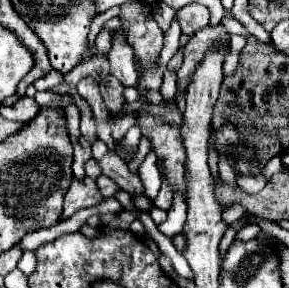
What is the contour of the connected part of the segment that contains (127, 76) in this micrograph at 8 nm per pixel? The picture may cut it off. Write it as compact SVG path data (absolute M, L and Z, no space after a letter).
M123 30L112 34L112 48L108 54L110 74L116 77L125 87L137 86L139 73L134 62L134 50L128 43Z

